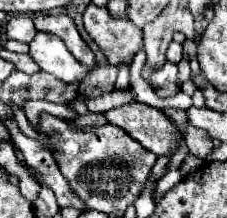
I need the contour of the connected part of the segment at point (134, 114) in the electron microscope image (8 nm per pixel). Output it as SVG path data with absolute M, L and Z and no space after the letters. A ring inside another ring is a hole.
M130 102L104 114L110 124L118 124L134 140L156 156L174 156L184 144L182 130L162 110L148 104Z

